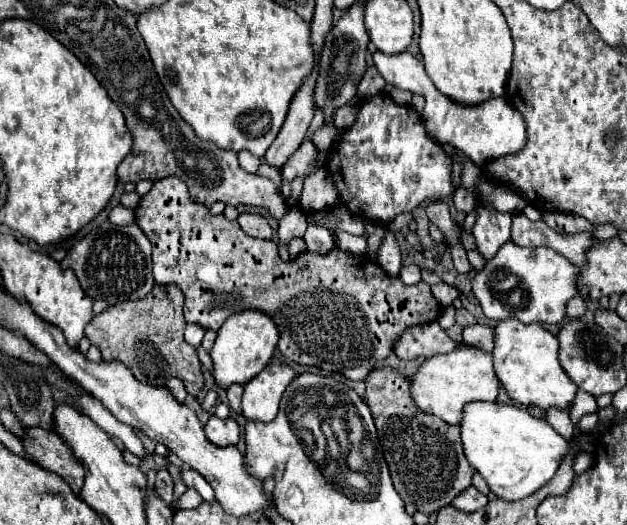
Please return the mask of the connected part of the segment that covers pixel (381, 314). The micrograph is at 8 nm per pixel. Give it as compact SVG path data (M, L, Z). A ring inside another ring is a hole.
M163 177L163 179L157 179L155 183L153 183L153 187L151 187L151 191L147 193L147 195L143 195L141 197L141 201L139 201L139 205L137 205L137 209L135 209L135 223L143 229L143 233L147 235L147 239L151 241L151 245L153 245L153 277L155 277L155 283L157 285L177 285L181 291L183 291L183 295L185 295L185 321L187 323L191 323L191 325L201 325L203 329L211 329L211 331L219 331L219 327L225 323L225 319L229 317L229 315L233 315L233 313L239 313L239 311L243 311L243 309L259 309L259 311L263 311L263 313L267 313L275 323L277 323L277 327L279 327L279 335L281 335L281 339L279 339L279 343L277 343L277 349L287 357L287 359L291 359L291 361L295 361L295 363L301 363L301 365L315 365L315 367L319 367L319 369L323 369L323 371L337 371L337 373L343 373L347 379L351 379L351 381L361 381L361 379L365 379L367 377L367 373L373 369L373 367L377 367L377 365L381 365L383 361L385 361L385 357L393 351L393 345L395 345L395 339L399 339L409 327L417 327L417 325L425 325L425 323L429 323L429 321L433 321L433 319L437 319L439 315L441 315L441 305L437 303L437 299L435 299L435 303L433 303L433 293L431 293L431 289L429 289L429 285L427 283L419 283L419 285L405 285L405 283L401 283L401 279L397 277L397 279L393 279L393 277L389 277L389 275L385 275L385 271L381 271L381 267L373 261L373 259L369 259L367 255L351 255L351 253L345 253L345 251L333 251L333 253L329 253L329 255L313 255L313 253L301 253L299 257L295 257L295 259L291 259L291 261L281 261L279 259L279 255L277 255L277 243L273 243L273 241L263 241L263 239L255 239L255 237L249 237L247 233L243 233L243 229L241 229L241 225L237 223L237 221L229 221L225 215L213 215L211 211L209 211L209 207L205 207L205 205L199 205L199 203L195 203L193 199L191 199L191 195L189 195L189 189L187 189L187 185L185 183L181 183L181 179L177 179L177 177Z

